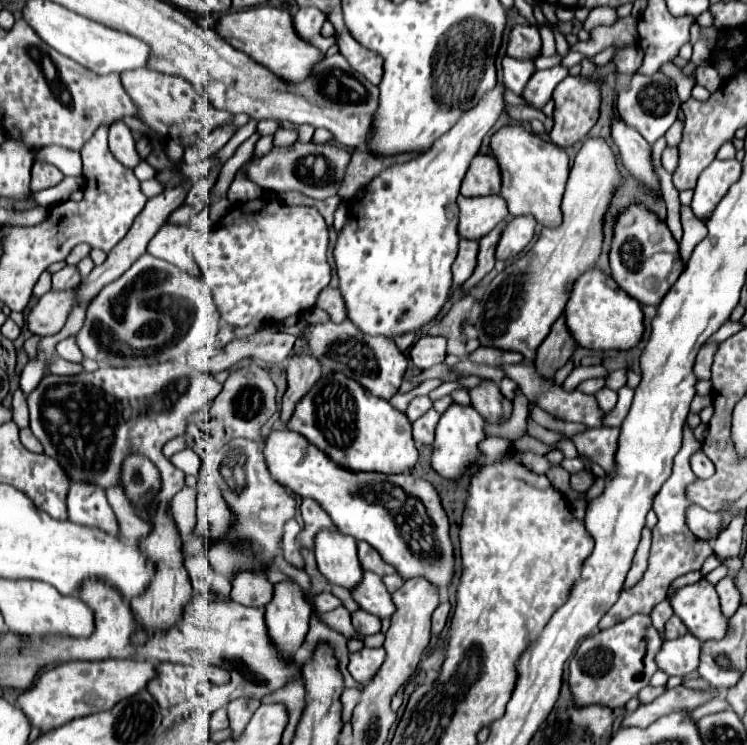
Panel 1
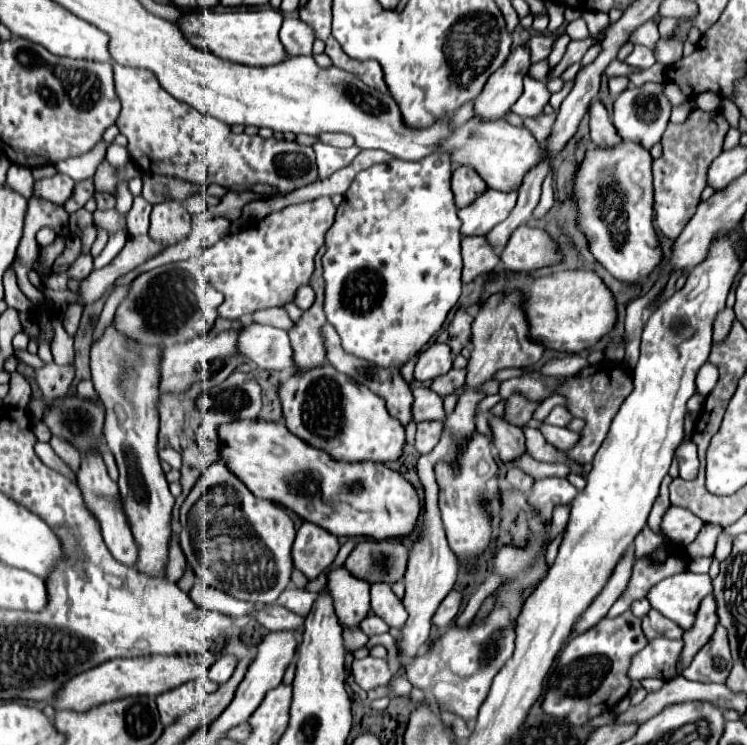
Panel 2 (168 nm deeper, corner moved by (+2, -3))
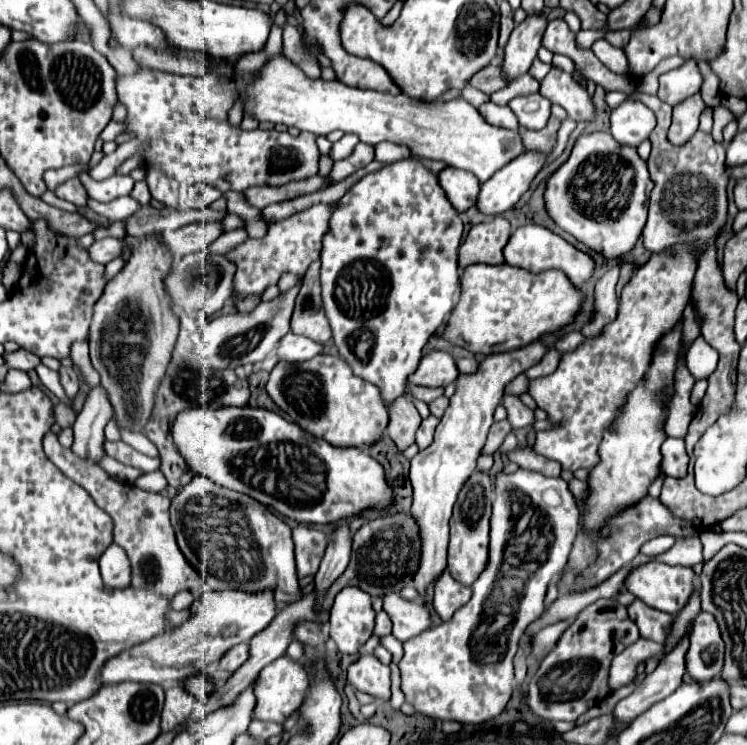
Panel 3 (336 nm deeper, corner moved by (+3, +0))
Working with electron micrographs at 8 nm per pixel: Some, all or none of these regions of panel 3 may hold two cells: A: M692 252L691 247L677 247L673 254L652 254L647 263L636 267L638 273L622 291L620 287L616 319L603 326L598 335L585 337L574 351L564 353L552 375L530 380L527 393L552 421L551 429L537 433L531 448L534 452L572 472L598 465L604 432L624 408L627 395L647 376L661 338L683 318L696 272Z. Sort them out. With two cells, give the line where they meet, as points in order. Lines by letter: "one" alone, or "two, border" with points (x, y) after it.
A: one

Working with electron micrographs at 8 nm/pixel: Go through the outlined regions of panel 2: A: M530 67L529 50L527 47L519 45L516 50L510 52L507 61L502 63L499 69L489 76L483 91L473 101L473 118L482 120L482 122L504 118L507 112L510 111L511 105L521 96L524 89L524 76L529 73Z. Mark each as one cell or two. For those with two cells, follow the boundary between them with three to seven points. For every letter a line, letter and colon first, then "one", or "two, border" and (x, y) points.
A: one

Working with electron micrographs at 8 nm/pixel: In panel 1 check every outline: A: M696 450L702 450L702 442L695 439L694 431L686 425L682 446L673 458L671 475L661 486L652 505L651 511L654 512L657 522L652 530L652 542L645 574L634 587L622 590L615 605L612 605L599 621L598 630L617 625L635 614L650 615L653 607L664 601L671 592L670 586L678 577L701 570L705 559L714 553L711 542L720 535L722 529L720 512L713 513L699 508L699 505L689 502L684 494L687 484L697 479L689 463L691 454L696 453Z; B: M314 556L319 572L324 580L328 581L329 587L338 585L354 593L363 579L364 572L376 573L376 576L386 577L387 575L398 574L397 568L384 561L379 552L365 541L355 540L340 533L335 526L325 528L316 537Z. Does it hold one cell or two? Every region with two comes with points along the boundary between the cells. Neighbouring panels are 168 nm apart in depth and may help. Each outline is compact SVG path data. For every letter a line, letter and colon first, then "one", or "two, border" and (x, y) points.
A: two, border (691, 503), (684, 512), (685, 524), (699, 539), (710, 543)
B: two, border (358, 542), (355, 545), (355, 552), (358, 563), (364, 571)

